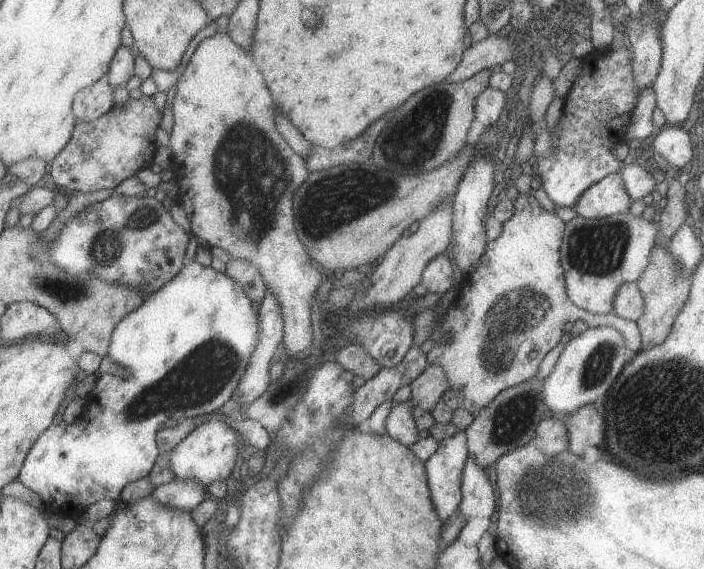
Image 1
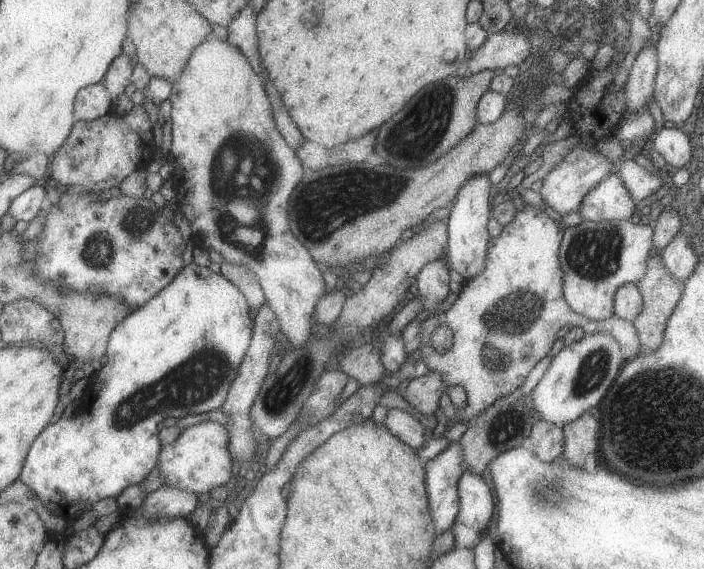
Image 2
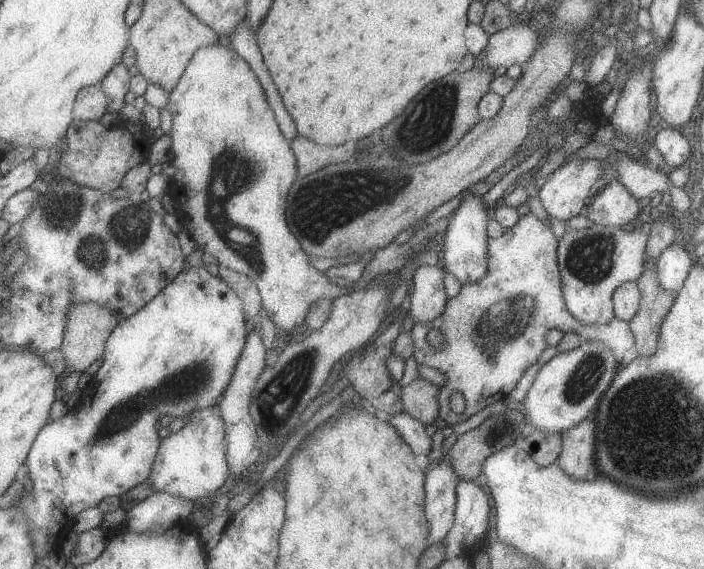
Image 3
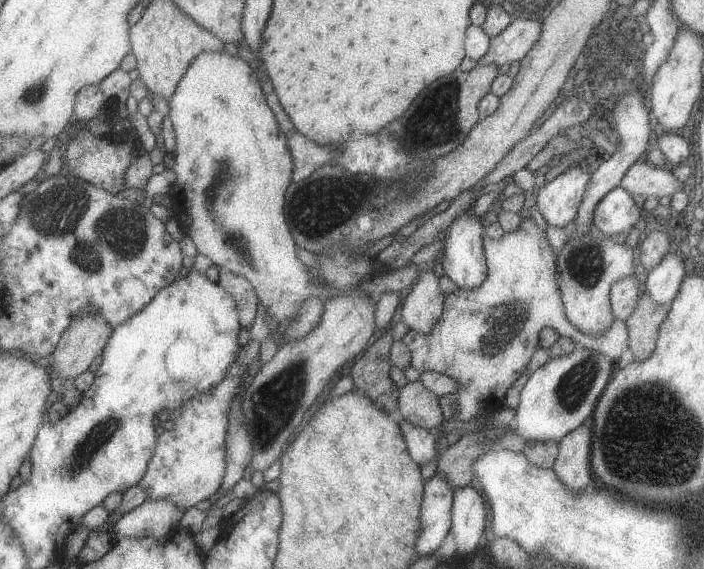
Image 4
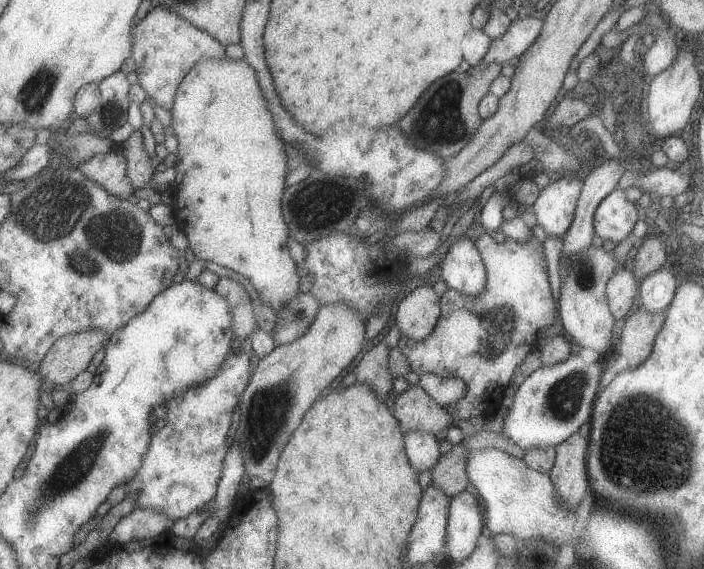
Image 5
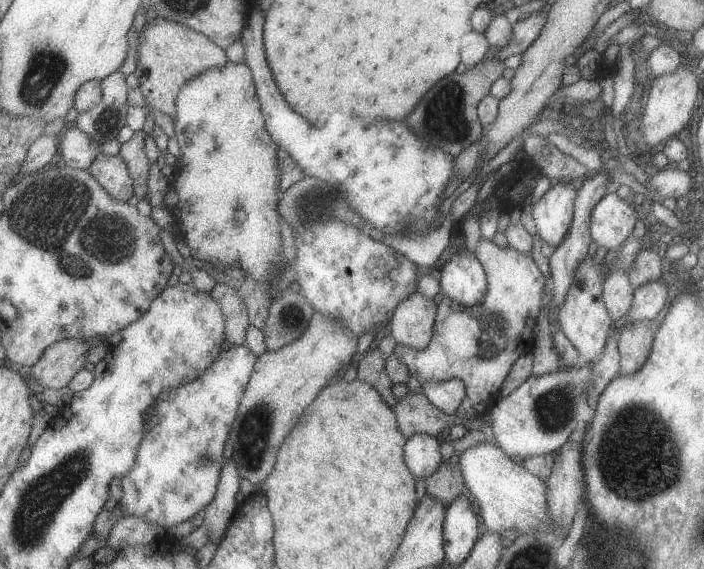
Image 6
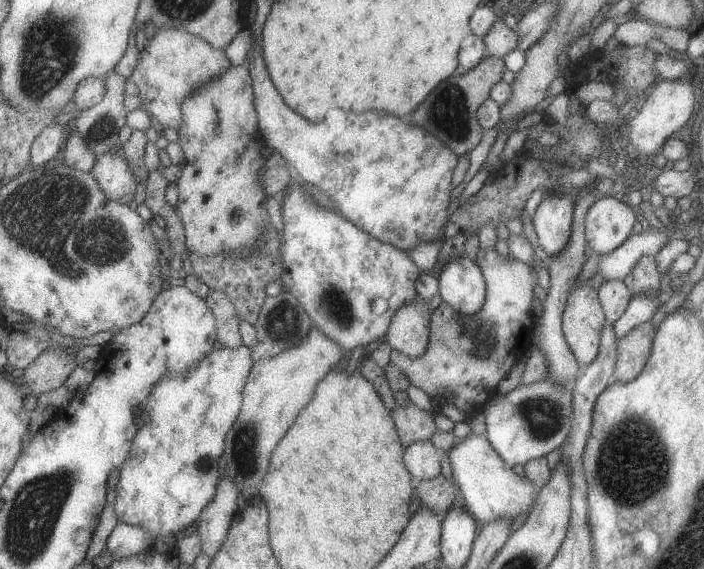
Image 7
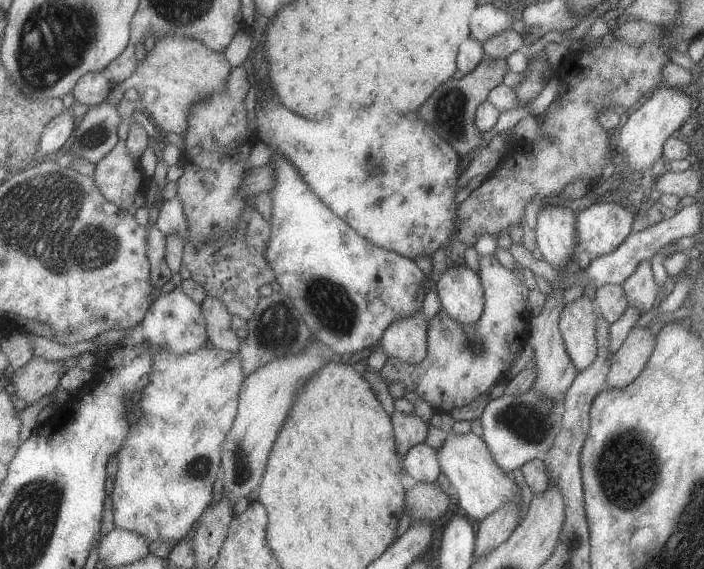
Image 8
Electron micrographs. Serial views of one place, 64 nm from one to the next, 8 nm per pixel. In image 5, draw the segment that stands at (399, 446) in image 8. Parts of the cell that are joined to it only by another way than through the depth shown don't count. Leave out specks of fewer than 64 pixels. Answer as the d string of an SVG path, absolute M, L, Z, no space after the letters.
M420 384L408 386L406 392L395 397L391 407L404 433L422 430L437 435L457 419L452 418L444 407L426 394Z

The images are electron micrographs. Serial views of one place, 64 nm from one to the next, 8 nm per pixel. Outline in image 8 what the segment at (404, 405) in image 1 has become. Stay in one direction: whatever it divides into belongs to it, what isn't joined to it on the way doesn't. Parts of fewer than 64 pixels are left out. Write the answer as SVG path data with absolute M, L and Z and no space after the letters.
M426 442L410 448L402 458L401 464L414 480L422 483L435 482L442 472L437 450Z

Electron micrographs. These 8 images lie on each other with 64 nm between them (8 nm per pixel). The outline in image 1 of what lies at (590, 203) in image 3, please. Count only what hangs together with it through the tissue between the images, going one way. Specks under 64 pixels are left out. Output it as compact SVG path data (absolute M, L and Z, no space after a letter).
M620 172L612 173L590 185L580 196L573 209L588 219L608 218L630 208L632 200Z

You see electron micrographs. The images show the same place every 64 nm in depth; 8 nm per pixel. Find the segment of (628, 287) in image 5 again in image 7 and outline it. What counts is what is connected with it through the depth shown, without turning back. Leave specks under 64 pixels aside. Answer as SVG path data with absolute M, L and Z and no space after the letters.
M624 280L604 281L598 288L598 296L606 321L611 325L622 318L632 300L632 292L624 284Z

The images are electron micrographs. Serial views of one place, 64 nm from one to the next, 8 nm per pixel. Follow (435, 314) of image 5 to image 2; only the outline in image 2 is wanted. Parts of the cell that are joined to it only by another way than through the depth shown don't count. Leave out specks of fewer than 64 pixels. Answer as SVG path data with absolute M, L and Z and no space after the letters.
M444 257L430 261L418 272L413 291L420 296L422 308L426 312L440 308L450 294L450 266Z

